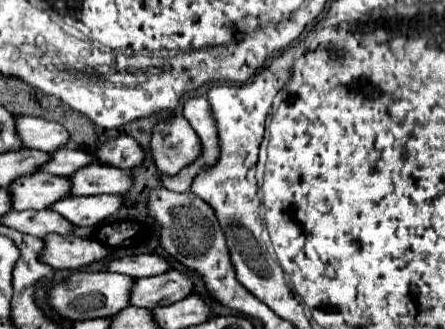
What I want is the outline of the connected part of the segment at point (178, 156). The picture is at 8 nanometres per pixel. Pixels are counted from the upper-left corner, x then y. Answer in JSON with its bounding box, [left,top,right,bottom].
[153,115,201,175]

